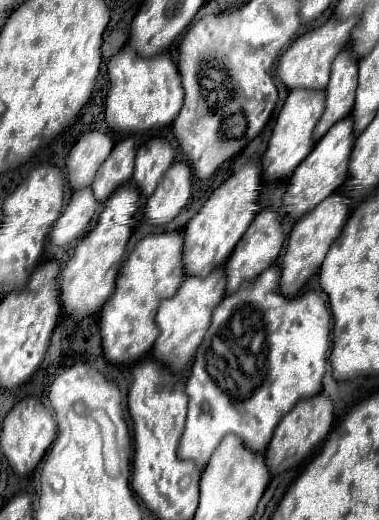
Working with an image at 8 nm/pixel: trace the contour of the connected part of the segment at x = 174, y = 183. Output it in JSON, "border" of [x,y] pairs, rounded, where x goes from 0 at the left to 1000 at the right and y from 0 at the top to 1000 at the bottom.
{"border":[[[485,312],[454,315],[433,335],[427,350],[417,354],[412,369],[385,388],[385,415],[406,431],[443,431],[454,427],[475,404],[496,392],[507,373],[507,331]]]}

